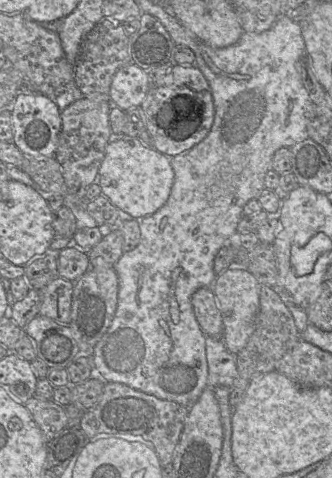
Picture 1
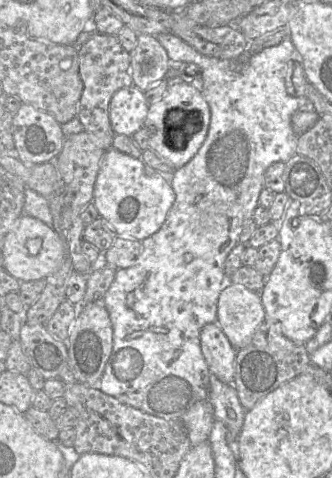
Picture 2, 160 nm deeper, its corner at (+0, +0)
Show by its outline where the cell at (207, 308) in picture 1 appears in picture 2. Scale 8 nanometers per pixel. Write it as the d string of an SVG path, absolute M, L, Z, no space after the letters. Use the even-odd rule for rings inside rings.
M217 322L202 327L200 345L210 373L222 382L234 385L236 349Z

